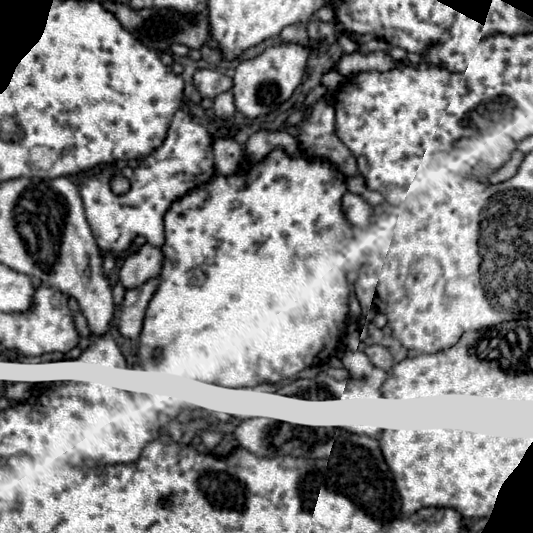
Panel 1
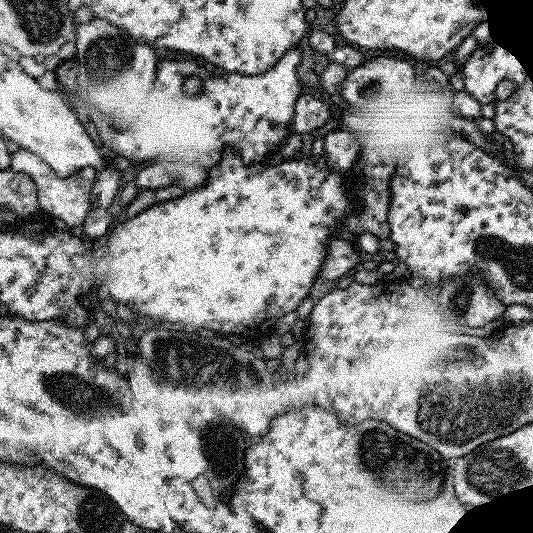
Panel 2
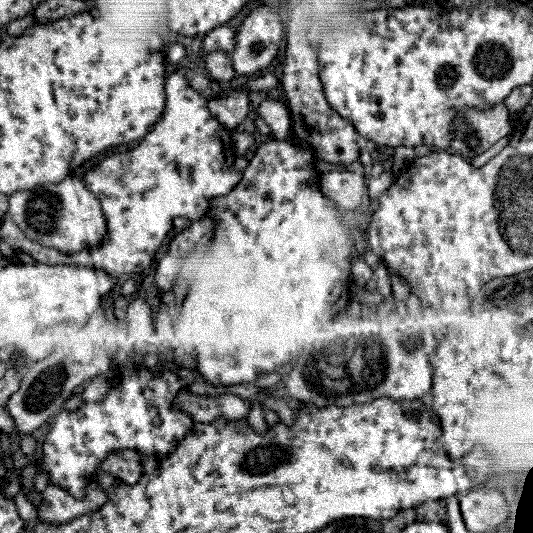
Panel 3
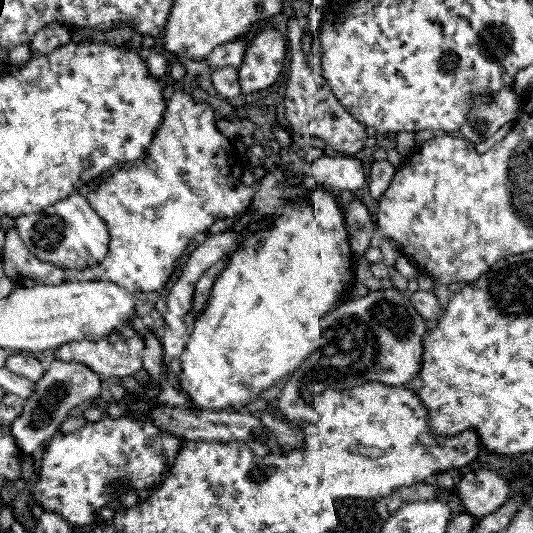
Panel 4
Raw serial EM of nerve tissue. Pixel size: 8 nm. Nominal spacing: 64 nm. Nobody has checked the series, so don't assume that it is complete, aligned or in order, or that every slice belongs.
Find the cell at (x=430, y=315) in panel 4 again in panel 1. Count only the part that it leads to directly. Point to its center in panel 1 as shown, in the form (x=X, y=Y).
(x=382, y=357)

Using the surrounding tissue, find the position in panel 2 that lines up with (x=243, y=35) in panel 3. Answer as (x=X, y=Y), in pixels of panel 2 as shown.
(x=372, y=75)

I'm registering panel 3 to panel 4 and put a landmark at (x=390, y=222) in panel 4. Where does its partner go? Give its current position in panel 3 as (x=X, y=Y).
(x=382, y=240)

